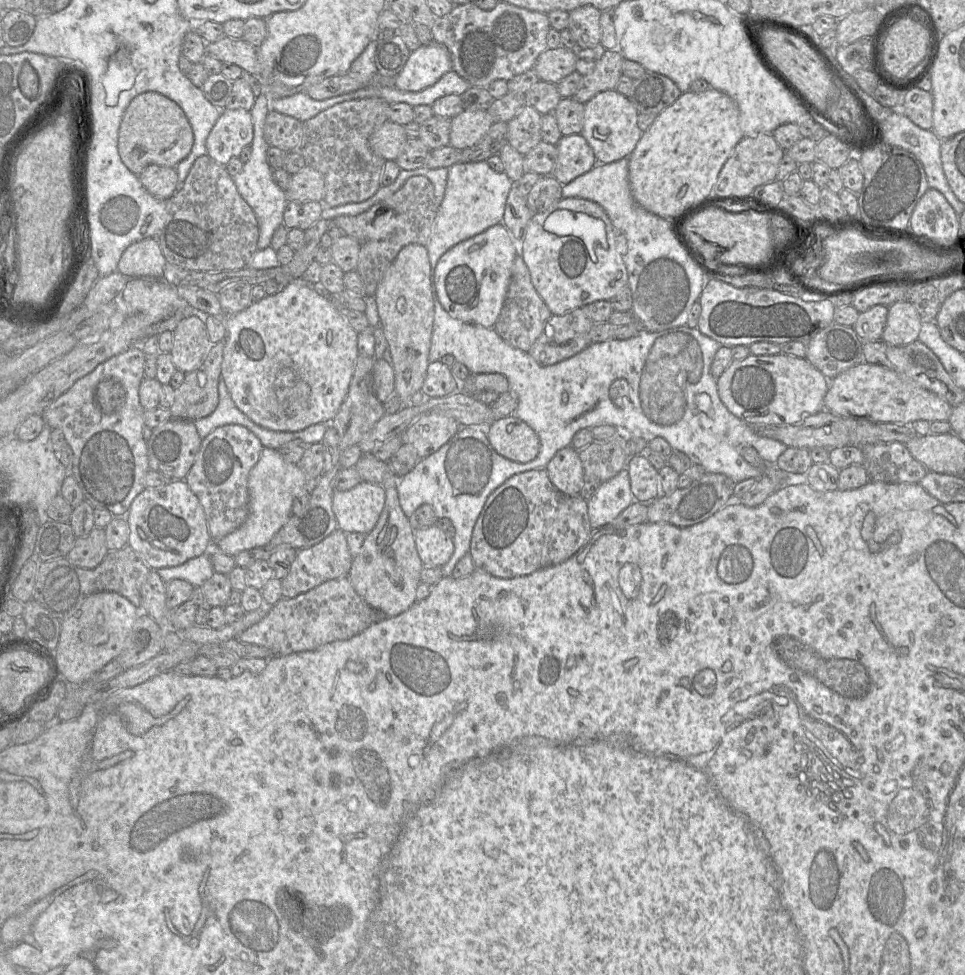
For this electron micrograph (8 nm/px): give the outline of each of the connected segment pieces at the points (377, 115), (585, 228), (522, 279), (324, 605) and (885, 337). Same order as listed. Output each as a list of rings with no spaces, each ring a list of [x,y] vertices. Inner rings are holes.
[[[370,97],[348,100],[320,112],[302,123],[302,136],[298,151],[306,165],[318,171],[324,178],[324,207],[337,207],[344,204],[360,203],[372,197],[381,187],[380,179],[386,160],[375,154],[369,146],[369,137],[388,120],[390,104],[382,98]]]
[[[567,209],[555,210],[545,220],[543,228],[557,236],[579,237],[586,245],[593,262],[597,261],[596,246],[606,242],[604,222],[582,212],[573,212]]]
[[[517,255],[508,292],[493,328],[508,344],[527,352],[540,336],[545,323],[551,316],[552,313],[532,284],[529,269],[522,256]]]
[[[345,576],[328,580],[294,598],[282,598],[263,619],[242,632],[239,639],[269,649],[272,656],[289,655],[350,639],[378,621],[379,617],[381,614],[357,594]]]
[[[899,301],[889,306],[889,312],[881,340],[903,346],[918,339],[922,326],[919,314],[911,301]]]

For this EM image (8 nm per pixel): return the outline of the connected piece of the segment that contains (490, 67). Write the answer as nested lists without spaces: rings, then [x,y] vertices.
[[[498,1],[496,6],[491,10],[482,10],[479,7],[477,7],[473,2],[456,5],[445,16],[436,18],[434,25],[431,27],[434,42],[445,45],[449,50],[451,60],[452,60],[453,70],[460,77],[462,77],[467,82],[469,82],[471,86],[485,87],[485,88],[486,86],[488,86],[488,84],[490,84],[492,81],[496,79],[503,79],[503,80],[509,81],[515,76],[530,70],[534,66],[535,61],[540,56],[540,54],[542,54],[546,49],[548,49],[547,34],[550,29],[551,29],[551,26],[549,23],[548,14],[542,13],[542,12],[530,11],[528,9],[515,6],[513,4],[510,4],[504,1]]]

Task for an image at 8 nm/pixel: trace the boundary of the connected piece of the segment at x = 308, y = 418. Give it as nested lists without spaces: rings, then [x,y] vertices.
[[[303,279],[293,280],[276,294],[265,296],[258,302],[252,302],[246,309],[233,314],[226,315],[220,305],[218,295],[199,287],[178,288],[179,296],[194,309],[210,316],[224,317],[226,326],[225,347],[221,367],[221,378],[225,382],[231,398],[237,408],[243,412],[255,424],[278,432],[298,432],[315,424],[330,424],[338,413],[345,400],[351,379],[356,366],[358,353],[358,333],[347,323],[332,304],[330,293],[323,293],[320,285],[311,285]]]

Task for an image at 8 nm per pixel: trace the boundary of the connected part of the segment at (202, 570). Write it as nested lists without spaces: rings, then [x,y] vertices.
[[[211,551],[192,558],[181,565],[163,567],[156,571],[166,583],[173,579],[183,579],[190,582],[194,587],[202,586],[215,572]]]

